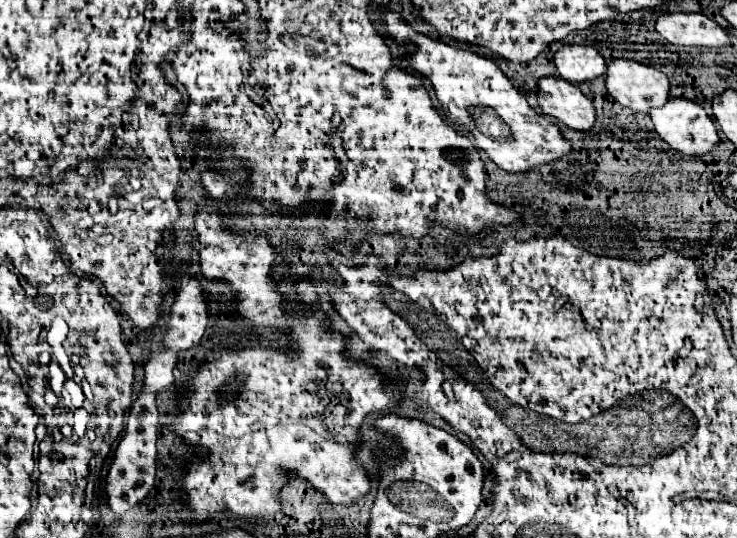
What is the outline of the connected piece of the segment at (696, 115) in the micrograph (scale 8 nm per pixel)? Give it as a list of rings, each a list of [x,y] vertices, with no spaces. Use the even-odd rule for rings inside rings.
[[[669,98],[669,102],[663,108],[655,108],[649,114],[661,140],[681,154],[699,158],[699,156],[709,154],[721,142],[715,122],[707,116],[707,112],[697,102],[691,102],[685,98]]]

